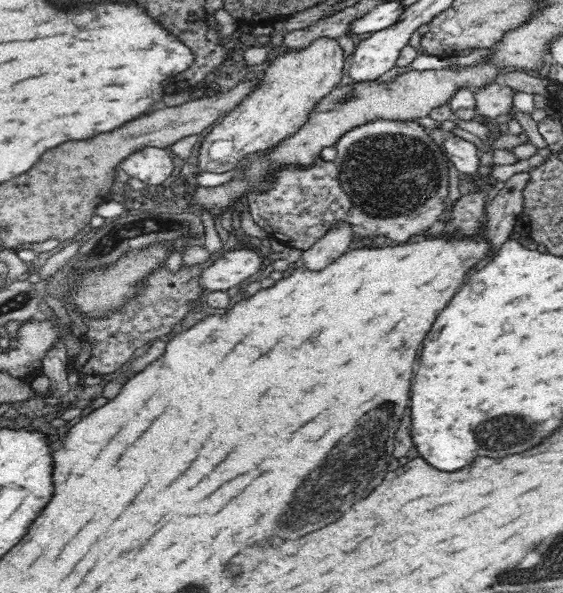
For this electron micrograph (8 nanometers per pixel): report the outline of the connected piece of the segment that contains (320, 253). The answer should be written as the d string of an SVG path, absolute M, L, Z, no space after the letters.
M337 221L315 244L310 245L301 255L303 265L309 270L323 270L335 258L347 252L353 244L354 230L347 222Z

